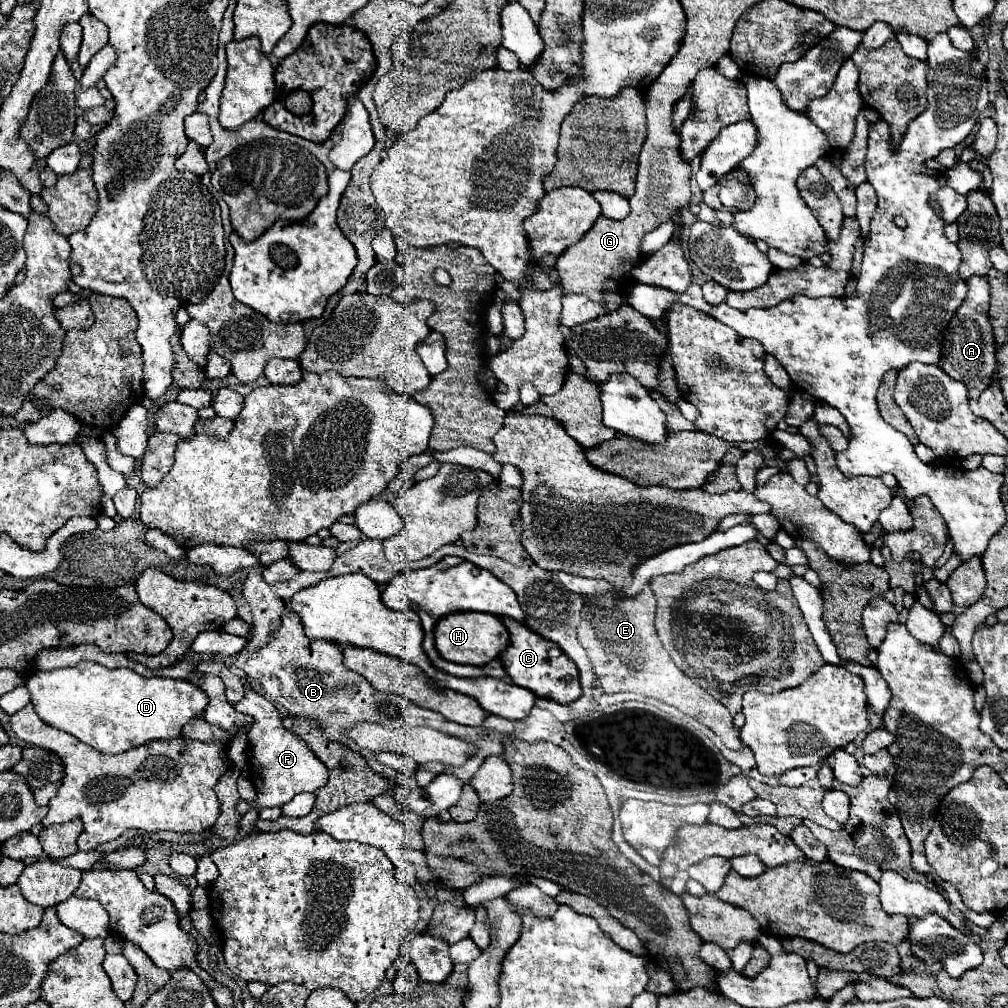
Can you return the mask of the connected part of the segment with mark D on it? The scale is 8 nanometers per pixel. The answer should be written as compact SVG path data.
M79 662L73 668L51 672L37 670L27 678L25 686L43 722L73 734L103 754L121 754L151 740L179 738L181 728L209 704L207 694L187 680L143 678L133 670L109 670L95 662Z

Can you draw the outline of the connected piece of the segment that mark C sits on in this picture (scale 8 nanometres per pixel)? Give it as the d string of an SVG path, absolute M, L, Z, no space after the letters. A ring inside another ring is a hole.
M501 618L501 622L505 624L505 628L511 634L511 642L509 642L507 650L501 654L501 664L507 670L507 674L511 676L513 684L531 690L539 698L549 698L559 704L571 704L573 700L577 700L581 696L579 670L571 658L567 658L565 654L551 658L549 650L555 648L555 644L549 642L547 638L541 638L539 634L529 630L525 624L521 624L513 618Z

